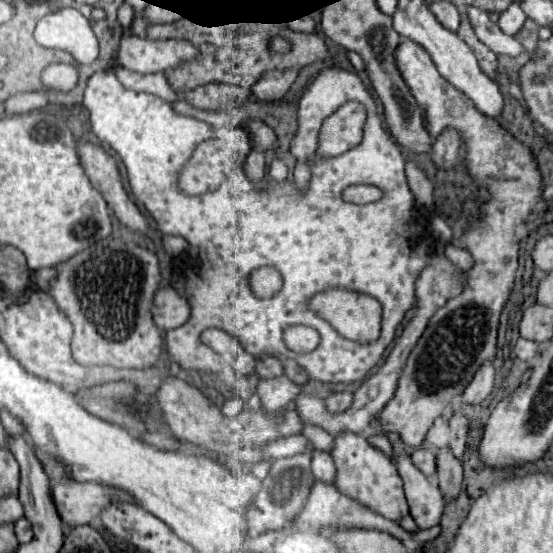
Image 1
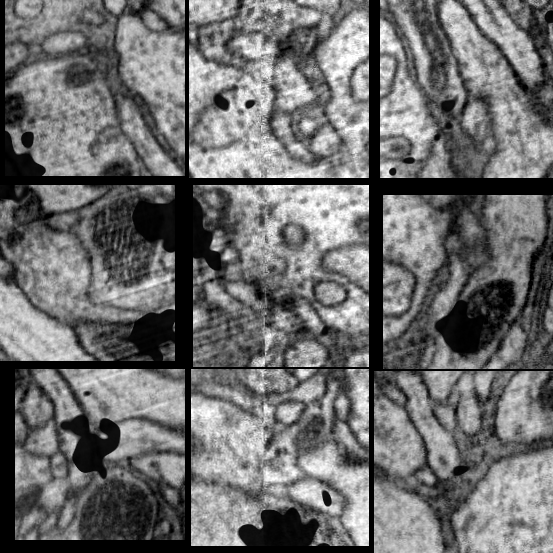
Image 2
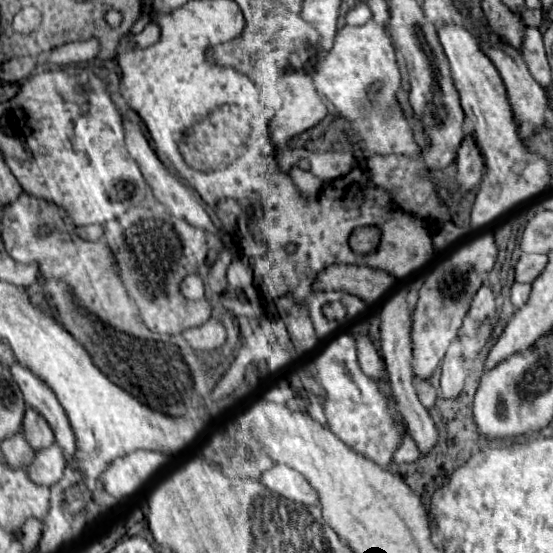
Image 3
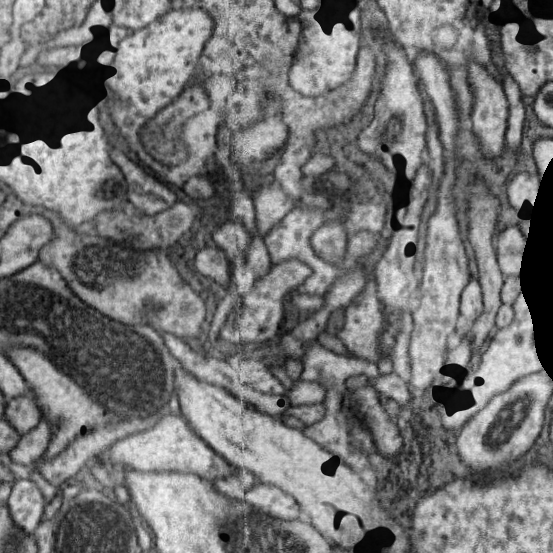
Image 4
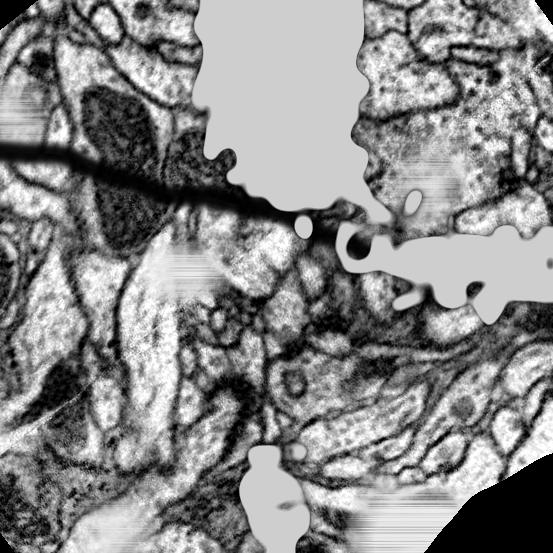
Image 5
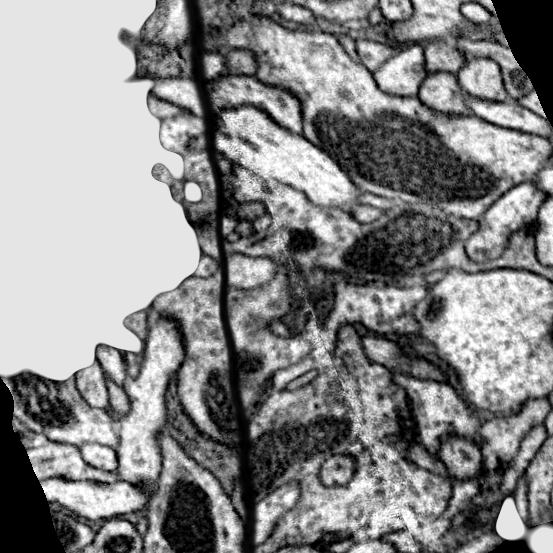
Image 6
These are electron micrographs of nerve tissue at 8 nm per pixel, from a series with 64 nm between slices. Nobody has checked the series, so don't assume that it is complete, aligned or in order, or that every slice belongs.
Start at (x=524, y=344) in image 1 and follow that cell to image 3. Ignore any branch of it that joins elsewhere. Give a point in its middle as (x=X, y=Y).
(x=519, y=295)

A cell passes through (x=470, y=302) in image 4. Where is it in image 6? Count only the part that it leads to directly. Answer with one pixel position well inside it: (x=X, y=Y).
(x=111, y=360)

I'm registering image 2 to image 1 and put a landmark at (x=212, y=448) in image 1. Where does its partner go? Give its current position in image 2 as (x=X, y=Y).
(x=238, y=396)

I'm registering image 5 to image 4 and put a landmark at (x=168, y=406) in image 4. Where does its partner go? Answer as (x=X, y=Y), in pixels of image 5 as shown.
(x=127, y=255)

